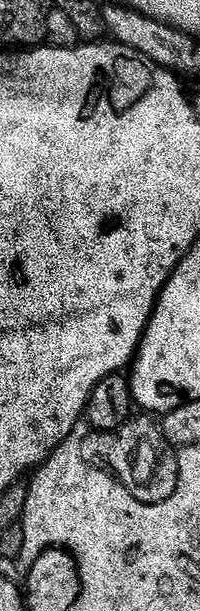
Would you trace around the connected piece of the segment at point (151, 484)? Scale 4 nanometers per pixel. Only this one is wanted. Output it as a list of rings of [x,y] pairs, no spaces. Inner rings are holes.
[[[134,417],[114,431],[93,431],[81,440],[83,457],[118,479],[134,497],[144,503],[166,503],[173,496],[179,481],[178,452],[167,441],[158,420]],[[154,419],[154,420],[153,420]]]

